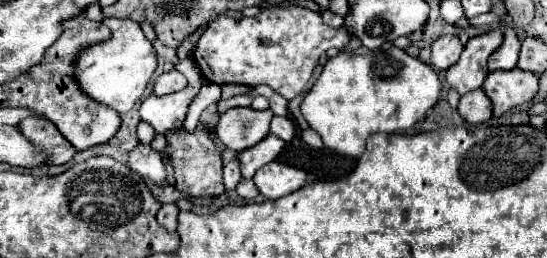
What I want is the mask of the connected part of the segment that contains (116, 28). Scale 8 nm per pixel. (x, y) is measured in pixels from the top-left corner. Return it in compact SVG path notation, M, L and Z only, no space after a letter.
M107 19L105 25L111 29L111 37L79 51L75 59L75 81L91 99L123 115L131 111L133 105L143 97L143 91L157 67L157 59L155 49L143 35L139 23L131 19Z

